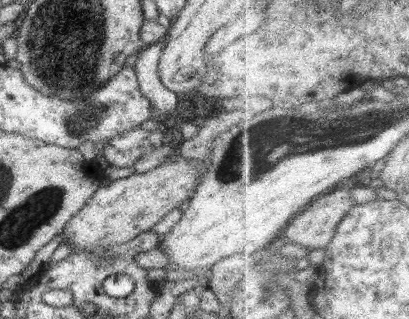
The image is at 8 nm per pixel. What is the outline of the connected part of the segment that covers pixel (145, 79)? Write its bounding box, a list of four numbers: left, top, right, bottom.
[134,43,178,119]

